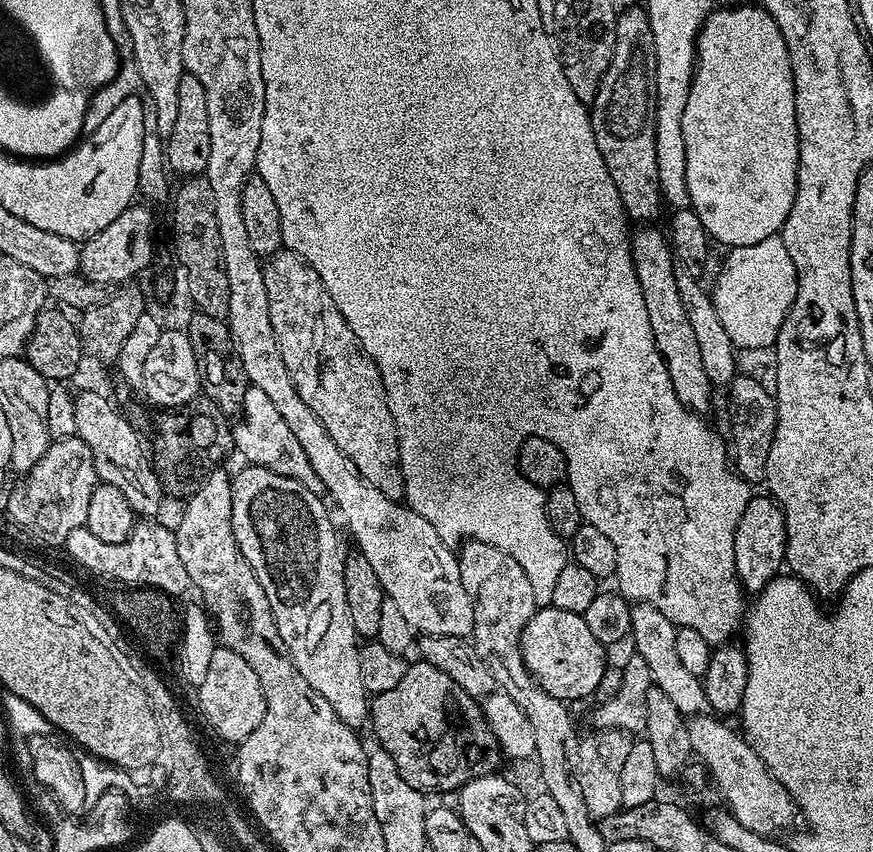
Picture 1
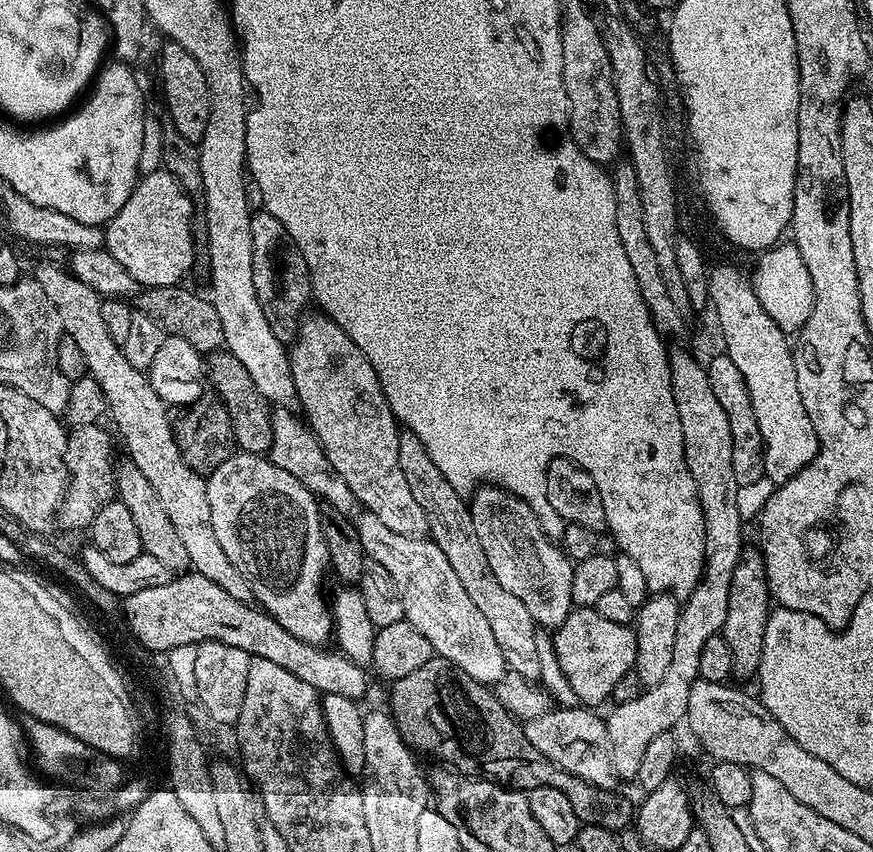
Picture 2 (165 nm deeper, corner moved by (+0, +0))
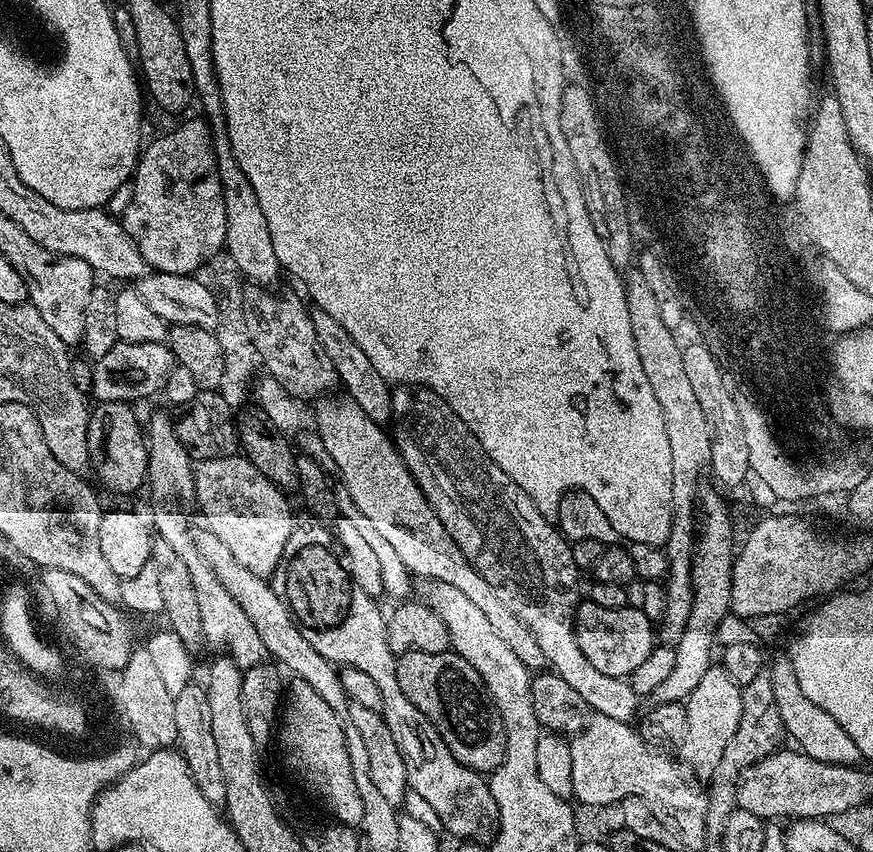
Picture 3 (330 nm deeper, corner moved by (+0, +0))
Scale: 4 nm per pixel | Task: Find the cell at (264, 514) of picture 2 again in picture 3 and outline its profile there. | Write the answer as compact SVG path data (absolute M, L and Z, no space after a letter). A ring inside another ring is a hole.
M243 454L226 458L210 458L195 465L195 503L200 503L203 523L234 553L234 558L254 570L254 574L268 578L286 550L286 542L294 527L289 497L262 470L251 464Z

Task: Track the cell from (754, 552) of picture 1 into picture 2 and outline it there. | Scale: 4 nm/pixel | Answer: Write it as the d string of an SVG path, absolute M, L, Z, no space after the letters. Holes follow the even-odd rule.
M748 546L741 551L738 566L734 566L734 574L730 578L730 598L726 602L726 622L722 629L726 646L730 646L732 676L738 678L737 681L751 681L760 671L760 663L764 660L764 639L769 615L770 597L764 553L759 547Z

